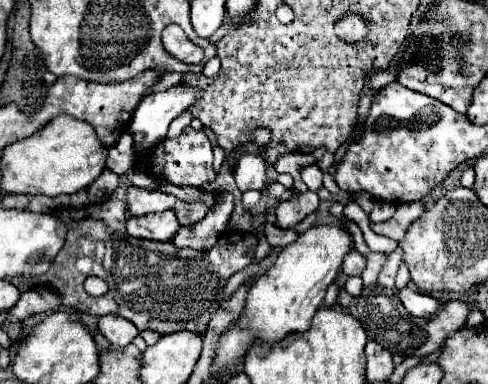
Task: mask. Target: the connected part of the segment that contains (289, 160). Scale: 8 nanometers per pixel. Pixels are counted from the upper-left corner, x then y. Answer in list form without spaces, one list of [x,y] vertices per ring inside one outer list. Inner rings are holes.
[[[288,153],[288,155],[282,155],[274,169],[278,173],[290,173],[294,177],[294,181],[300,181],[300,169],[306,165],[306,157],[300,155],[300,153]]]

